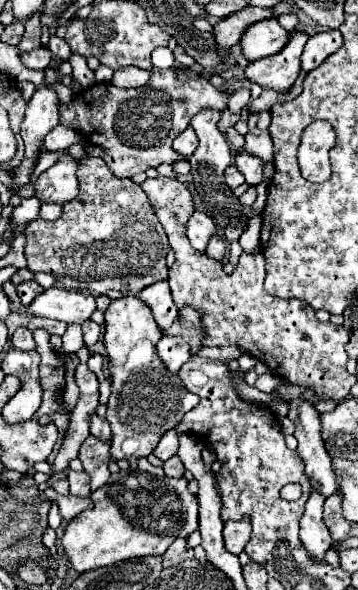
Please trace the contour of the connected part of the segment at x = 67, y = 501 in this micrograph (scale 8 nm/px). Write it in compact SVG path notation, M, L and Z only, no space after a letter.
M48 487L44 491L45 497L53 501L57 501L59 505L59 513L65 521L71 521L75 519L79 513L83 513L85 509L91 509L93 501L87 497L87 499L79 499L79 497L73 497L73 495L60 495L54 489Z

